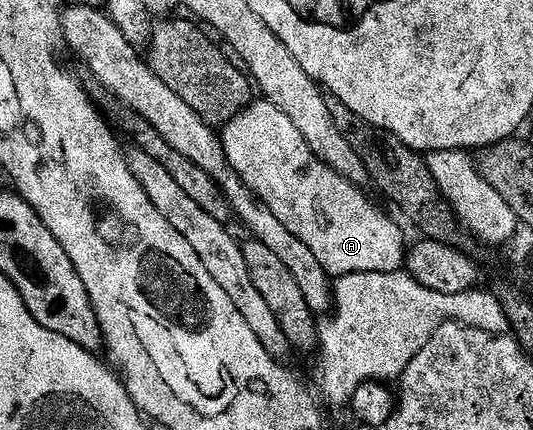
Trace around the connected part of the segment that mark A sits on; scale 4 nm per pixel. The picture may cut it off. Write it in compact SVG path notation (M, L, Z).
M257 100L250 101L243 112L235 115L230 122L224 123L219 137L231 168L245 181L245 187L253 191L267 208L271 208L271 212L275 212L275 216L279 216L279 220L283 220L285 227L295 236L299 236L299 240L303 240L303 244L307 244L307 248L311 248L311 252L315 252L315 256L319 259L319 264L323 264L323 268L331 276L358 274L359 272L396 274L406 265L407 242L405 246L405 234L401 231L400 224L395 219L388 218L385 214L380 214L377 211L376 204L364 194L366 191L362 187L347 181L339 172L335 172L327 164L323 164L323 160L319 160L319 156L315 156L315 152L311 152L311 148L307 146L307 140L303 140L303 135L299 132L299 128L295 128L295 124L291 124L291 120L287 120L287 116L283 116L283 112L279 112L279 108L275 108L275 104L264 100L258 100L258 102Z

